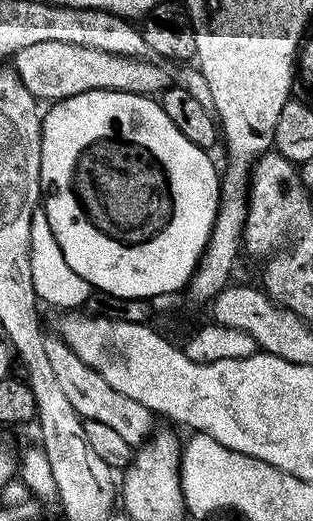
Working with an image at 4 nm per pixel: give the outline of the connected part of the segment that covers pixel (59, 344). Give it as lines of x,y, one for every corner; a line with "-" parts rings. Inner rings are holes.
47,337
44,350
48,352
48,362
52,364
52,370
72,404
72,409
76,409
76,413
82,416
83,420
107,427
116,438
123,439
130,449
141,447
150,438
156,427
154,412
140,405
140,401
132,401
132,397
124,397
124,393
112,389
112,385
108,385
108,381
104,381
104,377
100,377
100,373
96,373
92,365
84,365
84,361
80,361
80,357
72,353
72,349
63,339

